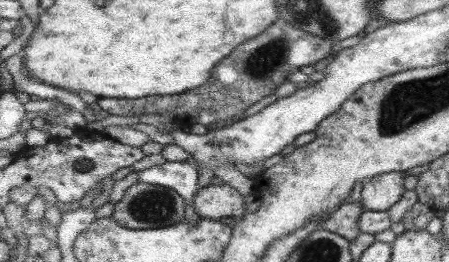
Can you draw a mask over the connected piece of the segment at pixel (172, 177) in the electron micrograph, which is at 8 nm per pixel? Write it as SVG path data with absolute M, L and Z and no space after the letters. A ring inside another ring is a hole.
M184 161L165 162L139 172L138 181L153 185L165 186L178 191L188 201L186 220L191 225L199 225L203 219L195 210L194 199L200 192L200 168Z

